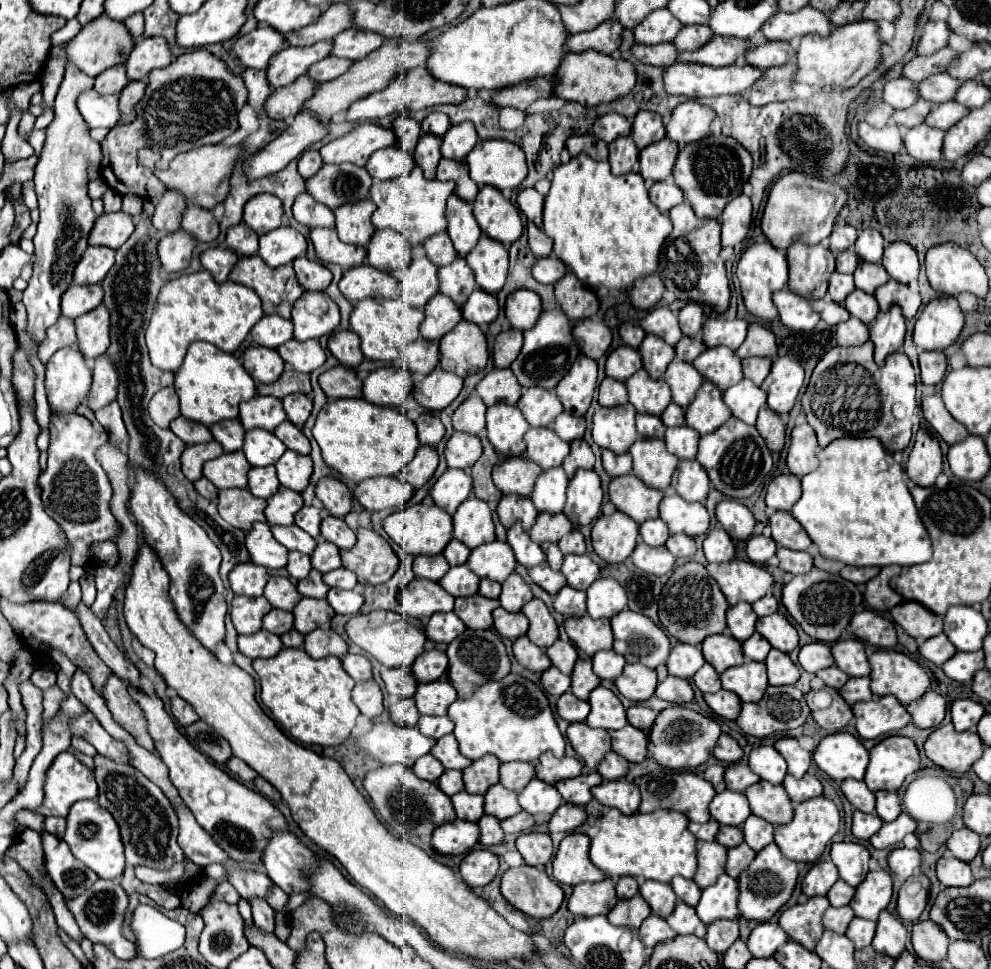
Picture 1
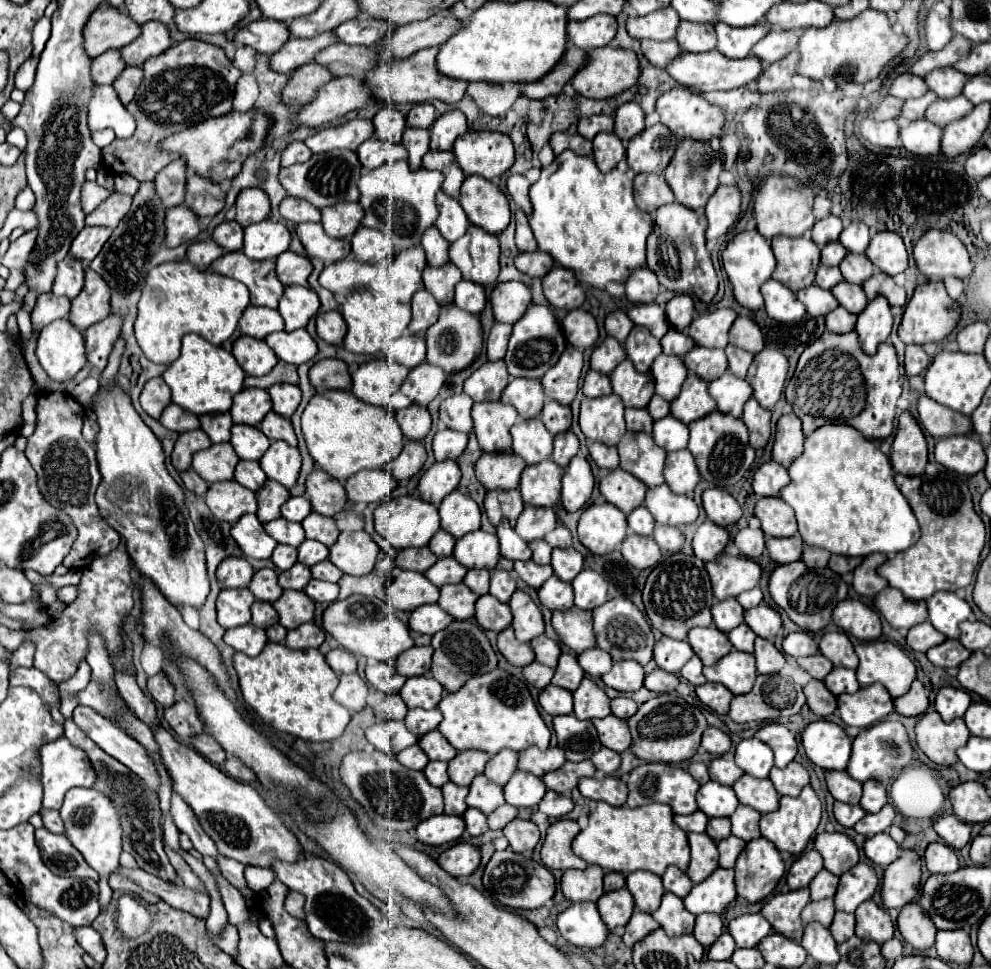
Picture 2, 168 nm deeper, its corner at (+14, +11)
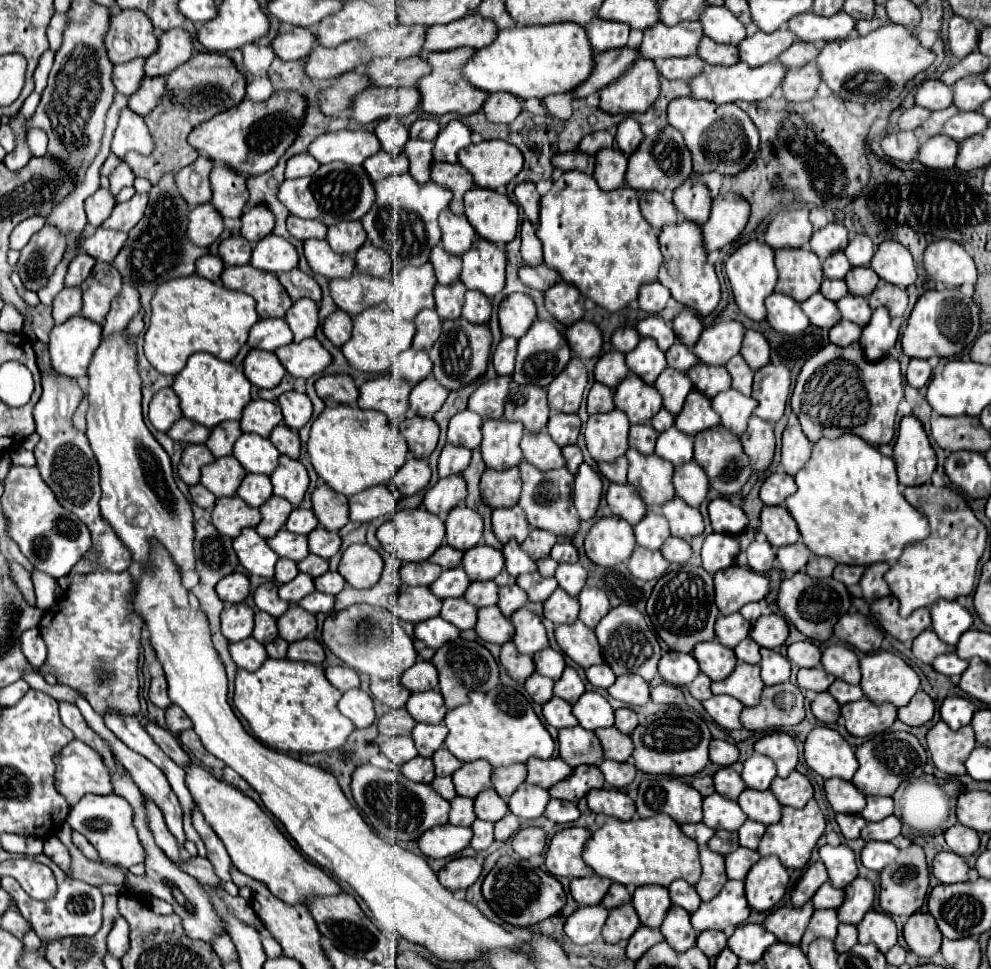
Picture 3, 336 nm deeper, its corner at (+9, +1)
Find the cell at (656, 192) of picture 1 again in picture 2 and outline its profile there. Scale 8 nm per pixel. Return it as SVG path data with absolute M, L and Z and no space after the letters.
M640 173L634 177L634 199L640 209L646 209L646 213L654 213L660 205L672 203L674 193L662 175Z

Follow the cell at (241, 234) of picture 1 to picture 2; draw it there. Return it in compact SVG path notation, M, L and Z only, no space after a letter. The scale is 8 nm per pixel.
M236 221L220 223L212 233L212 239L224 251L240 251L242 249L242 237L244 237L244 229Z

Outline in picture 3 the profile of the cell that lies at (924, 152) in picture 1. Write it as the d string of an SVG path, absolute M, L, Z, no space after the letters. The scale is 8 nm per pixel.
M941 133L921 143L917 159L931 169L951 169L955 167L957 153L959 153L959 143Z

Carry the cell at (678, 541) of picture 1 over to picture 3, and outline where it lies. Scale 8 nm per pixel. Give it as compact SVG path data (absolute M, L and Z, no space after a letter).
M669 537L663 547L661 547L663 557L669 563L687 563L687 559L691 557L691 545L685 539L677 539L677 537Z

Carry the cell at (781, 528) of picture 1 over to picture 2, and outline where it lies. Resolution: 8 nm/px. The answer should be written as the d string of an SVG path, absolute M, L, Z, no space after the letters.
M764 497L756 503L754 515L762 521L764 535L772 537L792 537L796 535L794 511L778 497Z

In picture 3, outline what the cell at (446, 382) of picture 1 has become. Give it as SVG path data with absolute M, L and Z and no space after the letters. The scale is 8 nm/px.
M433 377L423 379L413 387L409 395L409 409L411 413L421 417L433 417L445 403L447 395L449 391L443 385L439 385Z

